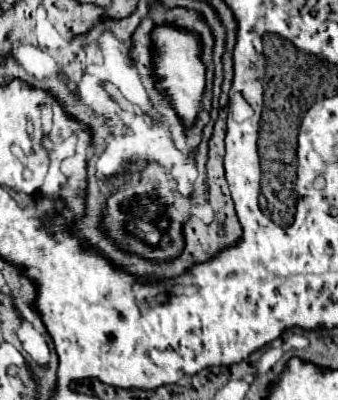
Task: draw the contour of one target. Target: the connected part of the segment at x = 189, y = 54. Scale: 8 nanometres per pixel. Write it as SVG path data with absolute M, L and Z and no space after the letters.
M171 26L155 28L153 40L155 40L155 54L157 54L155 76L159 78L157 88L163 90L165 98L175 108L181 122L185 126L191 126L201 108L201 94L205 88L205 66L199 60L199 40L195 34L181 32Z

